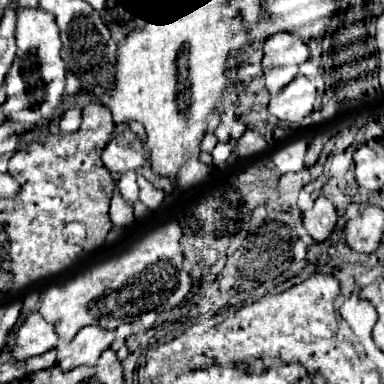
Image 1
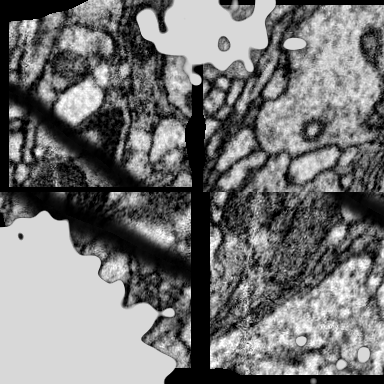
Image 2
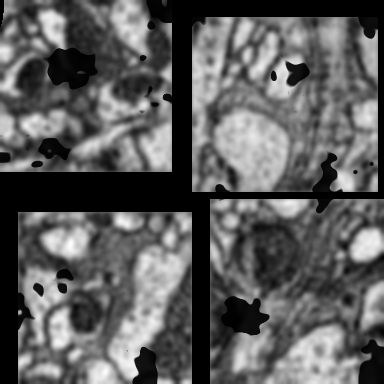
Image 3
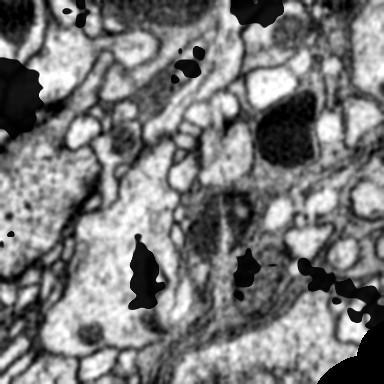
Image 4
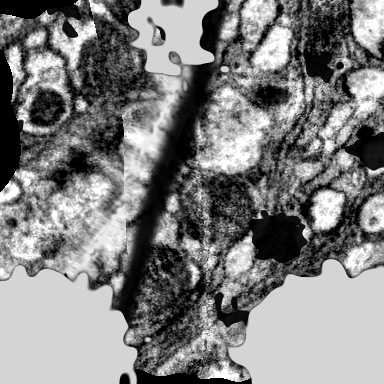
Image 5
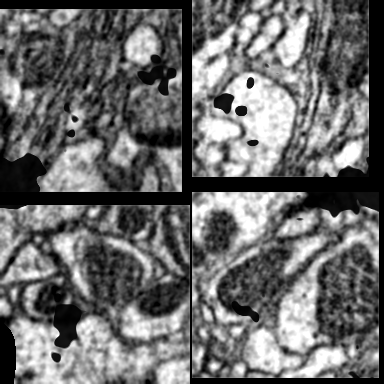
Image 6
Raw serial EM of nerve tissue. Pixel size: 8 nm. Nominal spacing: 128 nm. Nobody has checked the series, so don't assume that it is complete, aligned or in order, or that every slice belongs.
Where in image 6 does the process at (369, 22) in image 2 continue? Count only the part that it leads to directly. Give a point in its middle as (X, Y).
(344, 293)

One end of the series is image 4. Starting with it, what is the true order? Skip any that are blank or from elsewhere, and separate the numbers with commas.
4, 2, 1, 5, 3, 6

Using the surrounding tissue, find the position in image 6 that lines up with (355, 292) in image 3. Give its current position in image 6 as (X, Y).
(126, 96)

